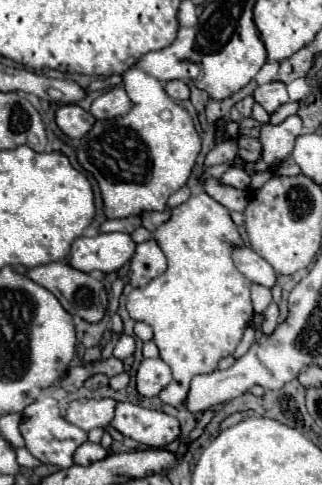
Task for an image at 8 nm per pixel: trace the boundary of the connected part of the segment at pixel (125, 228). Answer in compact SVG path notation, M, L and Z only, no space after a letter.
M122 218L122 220L106 220L100 226L100 232L132 232L138 226L138 218Z

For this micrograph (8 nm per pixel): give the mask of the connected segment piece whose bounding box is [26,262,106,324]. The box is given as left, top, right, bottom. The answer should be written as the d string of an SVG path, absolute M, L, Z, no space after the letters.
M52 262L52 264L46 264L46 266L30 268L26 272L26 276L30 280L34 280L36 284L44 286L46 290L50 290L60 300L64 310L70 312L72 316L80 316L82 320L86 320L90 324L96 324L104 318L104 314L106 314L106 290L104 290L100 280L94 280L92 276L88 276L80 270L70 268L66 262Z

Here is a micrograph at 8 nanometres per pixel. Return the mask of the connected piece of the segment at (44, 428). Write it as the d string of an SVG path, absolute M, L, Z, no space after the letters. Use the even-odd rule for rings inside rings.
M40 398L38 402L26 406L26 410L22 410L26 414L26 420L22 422L20 430L22 436L26 440L26 448L30 448L30 454L34 458L38 458L42 464L54 464L60 468L70 468L72 462L72 454L74 450L84 444L88 440L88 432L80 430L74 424L68 424L60 414L58 414L58 406L56 400L52 398ZM54 402L54 406L52 406Z

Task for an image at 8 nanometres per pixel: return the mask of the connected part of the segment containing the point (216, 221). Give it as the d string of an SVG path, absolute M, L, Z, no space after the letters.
M200 192L188 202L172 208L170 218L154 232L154 240L166 254L166 272L154 278L148 286L136 288L128 295L122 294L120 300L124 298L124 306L132 320L140 320L152 326L160 358L172 368L172 382L160 392L160 400L170 406L180 406L188 394L188 384L192 376L214 372L218 360L230 356L240 344L244 330L248 328L254 316L250 300L250 280L238 272L230 254L230 246L242 246L238 228L230 220L228 210L214 198L210 198L206 192Z

